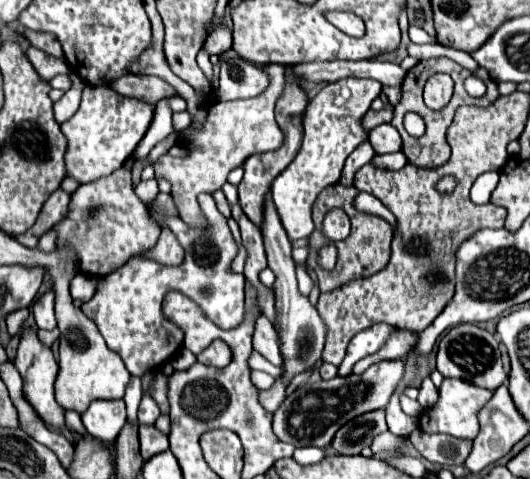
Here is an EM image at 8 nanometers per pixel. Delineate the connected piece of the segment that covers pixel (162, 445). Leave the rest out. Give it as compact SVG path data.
M140 426L140 454L142 460L150 460L152 456L168 450L168 436L162 434L156 426Z

